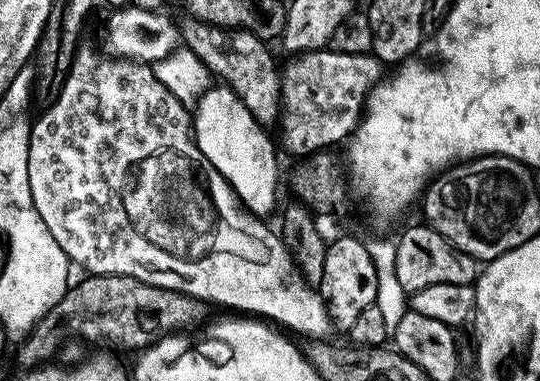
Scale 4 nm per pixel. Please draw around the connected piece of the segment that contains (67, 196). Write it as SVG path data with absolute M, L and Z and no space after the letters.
M104 57L98 62L93 58L83 59L81 70L85 74L93 74L93 82L89 78L76 78L76 76L66 78L65 85L61 87L56 98L48 103L49 111L34 126L32 124L28 131L31 200L35 200L35 212L43 216L43 224L47 224L51 236L55 236L55 241L58 242L59 248L63 248L70 263L74 267L82 266L89 274L122 274L131 276L135 280L143 280L152 286L190 294L192 298L202 299L209 304L219 302L223 306L234 306L237 312L248 312L250 315L270 320L294 335L302 334L305 340L328 339L329 333L334 333L335 327L325 307L325 299L312 285L307 284L304 277L294 273L295 263L290 258L284 241L278 235L276 238L267 227L257 223L260 221L242 206L230 182L213 167L207 156L203 156L203 152L199 152L197 143L193 141L191 114L186 103L179 101L157 79L152 65L131 62L128 58Z

